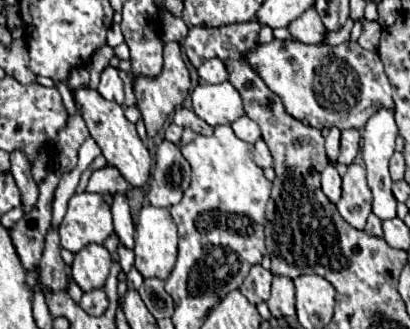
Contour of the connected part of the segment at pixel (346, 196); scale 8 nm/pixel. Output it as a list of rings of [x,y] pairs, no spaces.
[[[353,162],[343,177],[343,195],[337,201],[337,209],[351,227],[365,229],[371,207],[373,207],[373,193],[367,185],[365,167],[363,164]]]

